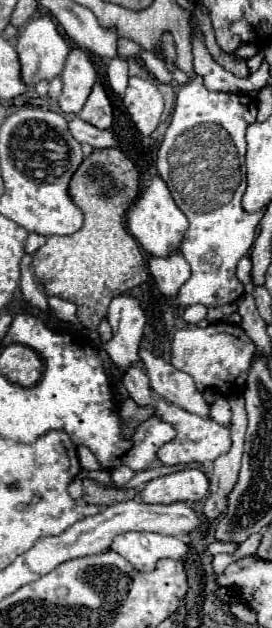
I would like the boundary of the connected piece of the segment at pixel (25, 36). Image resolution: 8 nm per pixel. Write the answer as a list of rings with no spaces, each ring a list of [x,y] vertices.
[[[39,16],[27,22],[17,40],[23,82],[35,86],[43,78],[53,80],[59,76],[69,50],[71,48],[49,16]]]

